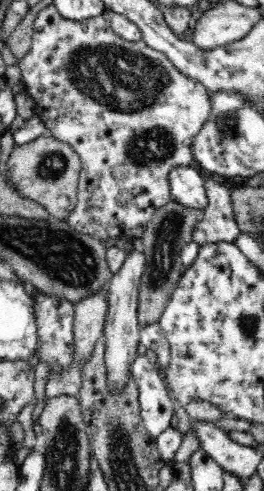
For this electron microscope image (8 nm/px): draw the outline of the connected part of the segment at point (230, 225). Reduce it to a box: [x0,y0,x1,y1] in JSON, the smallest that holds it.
[193,177,240,247]

